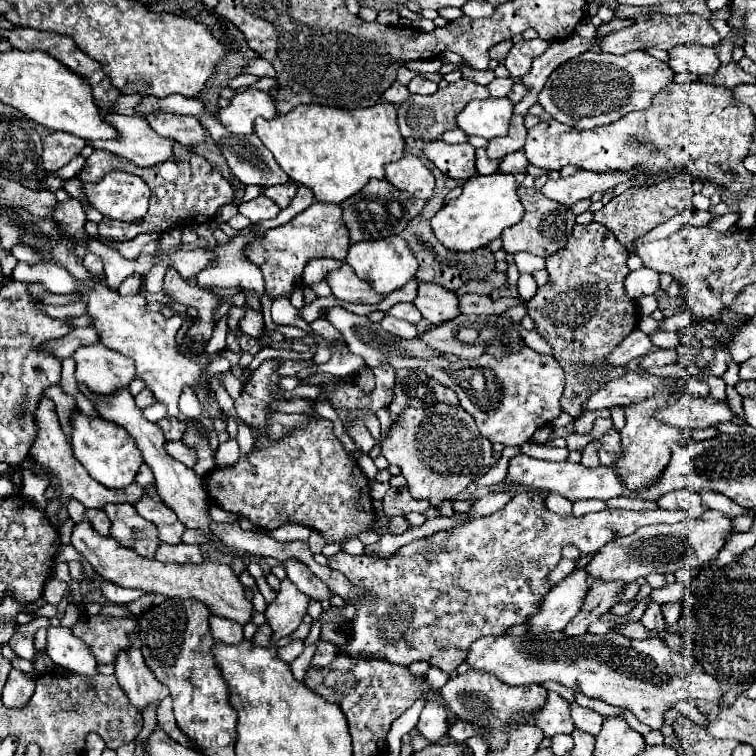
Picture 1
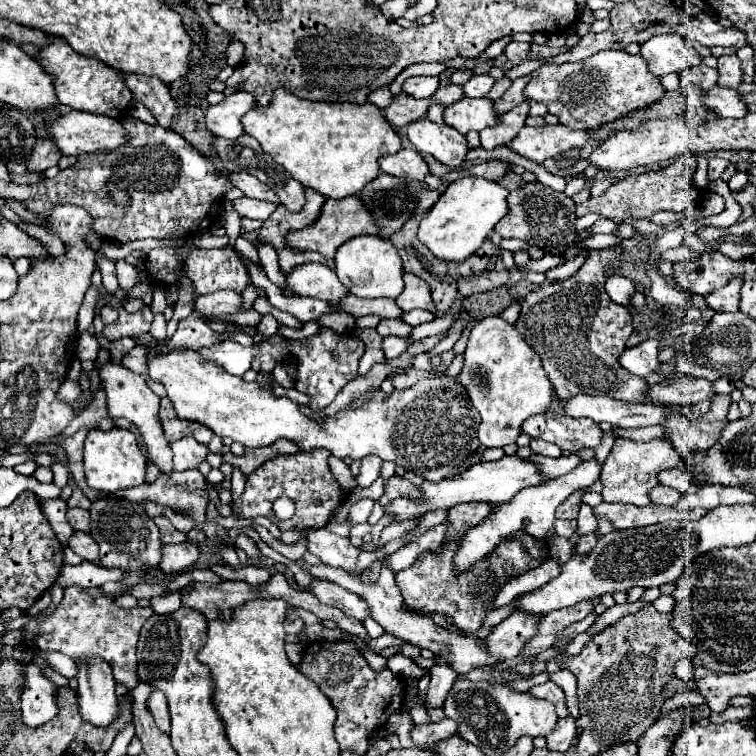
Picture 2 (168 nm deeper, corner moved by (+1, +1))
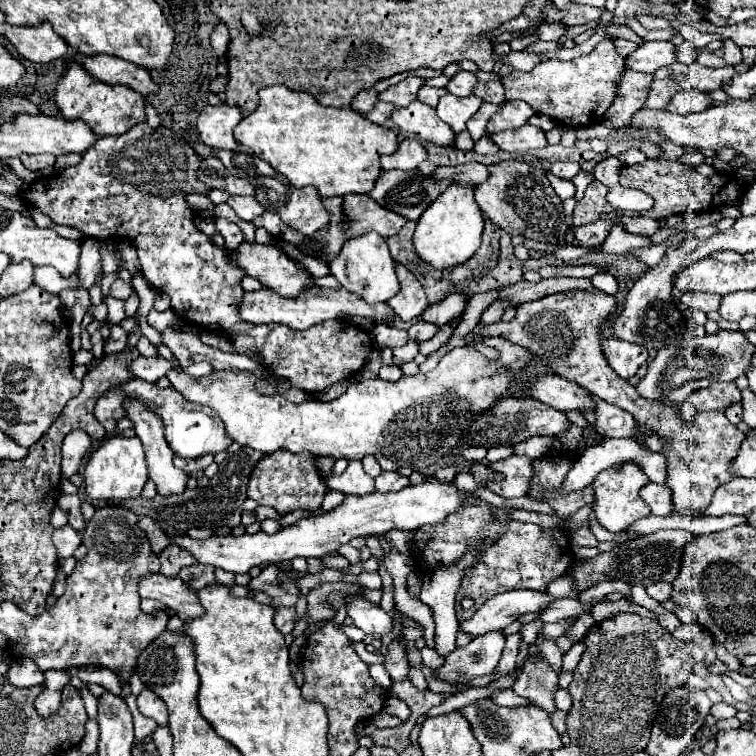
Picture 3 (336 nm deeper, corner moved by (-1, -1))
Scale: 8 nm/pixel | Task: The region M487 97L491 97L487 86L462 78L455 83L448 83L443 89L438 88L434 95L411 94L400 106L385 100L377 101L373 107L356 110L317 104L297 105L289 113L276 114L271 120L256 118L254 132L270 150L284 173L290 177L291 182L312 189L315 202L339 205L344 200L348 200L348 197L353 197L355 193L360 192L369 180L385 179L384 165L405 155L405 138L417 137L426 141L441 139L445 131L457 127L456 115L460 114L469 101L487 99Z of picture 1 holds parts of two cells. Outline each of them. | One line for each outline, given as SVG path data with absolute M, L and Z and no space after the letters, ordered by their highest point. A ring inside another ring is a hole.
M459 79L455 83L448 83L443 89L439 89L434 95L422 96L411 94L408 99L397 106L397 120L402 137L417 137L422 140L441 139L445 131L455 129L456 115L466 107L466 104L472 100L487 99L490 92L487 86L473 83L467 79Z
M385 100L377 101L373 107L356 110L339 109L317 104L301 104L289 113L276 114L271 120L256 118L255 135L272 153L276 162L295 184L312 189L315 202L342 204L355 196L369 180L385 179L384 165L401 159L405 155L405 137L399 130L397 106Z

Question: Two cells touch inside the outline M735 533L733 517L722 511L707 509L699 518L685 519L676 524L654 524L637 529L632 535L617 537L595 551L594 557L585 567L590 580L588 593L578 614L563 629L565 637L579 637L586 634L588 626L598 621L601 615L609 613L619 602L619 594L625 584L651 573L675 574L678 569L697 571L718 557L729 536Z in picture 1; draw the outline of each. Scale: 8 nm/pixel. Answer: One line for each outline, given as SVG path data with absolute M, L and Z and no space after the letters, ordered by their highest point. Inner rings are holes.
M707 509L699 518L676 524L654 524L637 529L632 535L617 537L595 551L585 567L589 580L623 584L648 577L651 573L675 574L678 569L697 571L718 557L729 536L735 533L733 517Z
M591 580L581 608L563 629L563 636L579 637L586 634L591 623L598 621L601 615L609 613L617 605L623 587L625 584L620 582Z

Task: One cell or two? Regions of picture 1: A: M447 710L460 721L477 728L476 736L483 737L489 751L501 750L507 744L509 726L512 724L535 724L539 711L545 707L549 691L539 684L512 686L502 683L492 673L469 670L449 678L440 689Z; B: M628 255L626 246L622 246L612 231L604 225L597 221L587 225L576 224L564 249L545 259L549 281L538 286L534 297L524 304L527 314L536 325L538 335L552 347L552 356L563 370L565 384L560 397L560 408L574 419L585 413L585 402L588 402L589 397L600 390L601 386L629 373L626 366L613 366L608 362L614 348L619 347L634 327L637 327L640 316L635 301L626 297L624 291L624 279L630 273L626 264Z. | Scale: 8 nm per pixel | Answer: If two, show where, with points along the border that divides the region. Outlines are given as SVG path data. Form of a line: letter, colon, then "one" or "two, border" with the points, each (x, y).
A: one
B: one

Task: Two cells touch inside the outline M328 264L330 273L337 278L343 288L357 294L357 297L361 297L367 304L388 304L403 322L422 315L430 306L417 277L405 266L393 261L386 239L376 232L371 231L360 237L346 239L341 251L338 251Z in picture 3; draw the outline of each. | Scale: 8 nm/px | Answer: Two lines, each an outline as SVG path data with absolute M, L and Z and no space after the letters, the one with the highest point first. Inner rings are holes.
M368 232L363 236L346 239L341 251L328 262L330 273L339 284L352 294L365 300L367 304L386 303L398 292L396 263L390 254L386 239L376 232Z
M396 263L396 275L399 285L398 292L386 304L403 322L411 321L422 315L430 305L421 283L417 281L417 277L410 270Z

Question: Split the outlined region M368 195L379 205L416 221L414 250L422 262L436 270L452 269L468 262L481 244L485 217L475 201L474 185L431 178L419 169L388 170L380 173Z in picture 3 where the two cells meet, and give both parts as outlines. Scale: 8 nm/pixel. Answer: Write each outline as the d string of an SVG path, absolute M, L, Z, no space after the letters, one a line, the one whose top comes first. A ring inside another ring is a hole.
M414 169L410 171L388 170L382 171L375 187L368 195L379 205L387 207L396 214L406 216L408 220L419 221L419 217L426 210L429 204L437 200L445 189L453 183L452 179L436 179L435 177L425 176L421 170Z
M451 183L416 221L413 247L426 265L436 270L452 269L468 262L482 241L484 215L474 198L474 185Z

